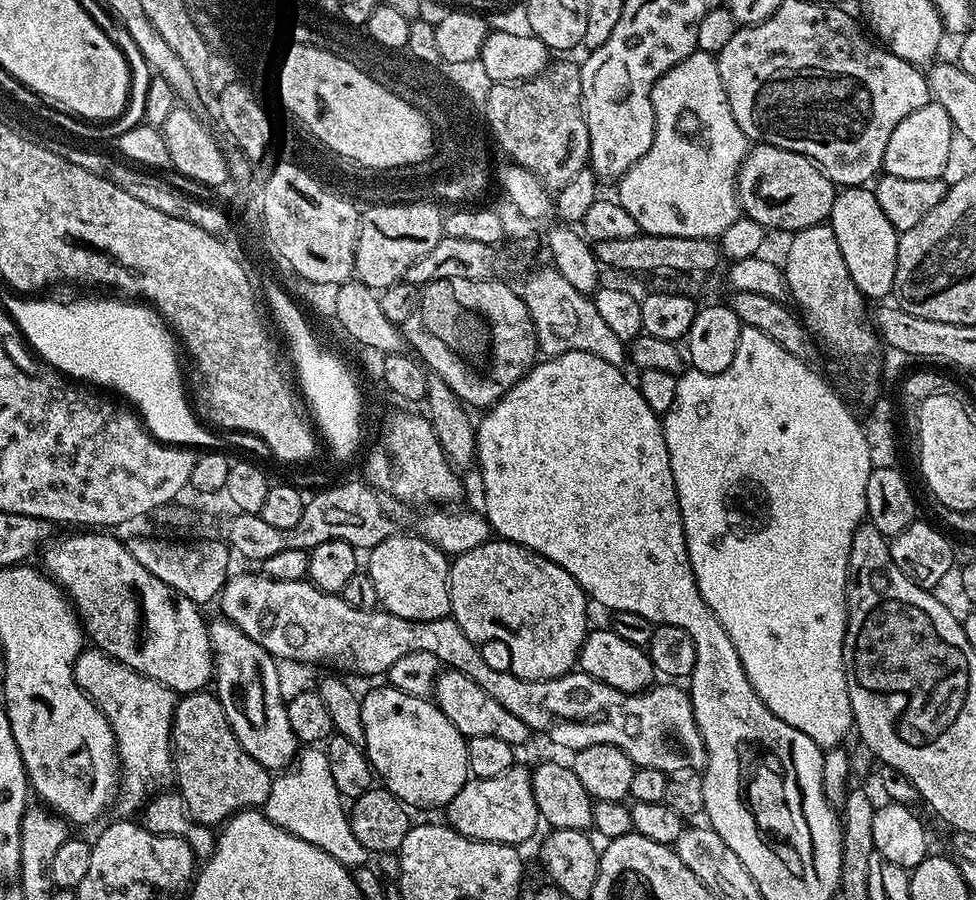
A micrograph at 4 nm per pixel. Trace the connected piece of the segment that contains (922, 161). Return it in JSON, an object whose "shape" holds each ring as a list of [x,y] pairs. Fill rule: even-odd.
{"shape":[[[930,100],[926,106],[908,114],[894,128],[894,133],[890,134],[881,164],[883,173],[907,179],[941,179],[946,173],[947,162],[950,161],[949,152],[953,137],[954,129],[950,116],[939,103]]]}

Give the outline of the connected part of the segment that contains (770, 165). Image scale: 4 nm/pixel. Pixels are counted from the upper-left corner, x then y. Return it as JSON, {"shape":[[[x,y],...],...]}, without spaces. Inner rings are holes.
{"shape":[[[763,142],[749,147],[736,175],[736,199],[740,202],[741,213],[766,230],[777,228],[787,234],[825,223],[837,193],[837,185],[810,157]]]}

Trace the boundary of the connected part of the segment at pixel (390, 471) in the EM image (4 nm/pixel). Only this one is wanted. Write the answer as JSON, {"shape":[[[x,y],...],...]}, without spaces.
{"shape":[[[408,410],[412,412],[392,412],[389,414],[388,417],[385,418],[384,421],[380,424],[380,429],[376,432],[376,437],[372,440],[372,445],[367,448],[366,451],[363,453],[364,456],[364,476],[363,479],[367,481],[367,483],[371,484],[373,488],[376,489],[377,492],[383,494],[385,497],[393,496],[396,500],[401,500],[404,504],[424,504],[428,506],[447,506],[453,502],[459,501],[461,498],[460,495],[463,494],[464,488],[460,485],[460,476],[461,473],[457,471],[451,461],[448,460],[447,454],[443,452],[442,446],[439,445],[438,442],[438,435],[434,432],[434,426],[431,425],[431,422],[427,415],[421,414],[419,416],[416,413],[416,410]]]}

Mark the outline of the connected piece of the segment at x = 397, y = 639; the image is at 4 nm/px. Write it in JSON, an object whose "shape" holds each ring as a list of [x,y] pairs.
{"shape":[[[240,572],[229,575],[221,589],[218,597],[218,605],[222,611],[223,619],[229,620],[234,626],[238,626],[238,630],[242,630],[242,634],[246,634],[246,638],[254,638],[254,642],[258,642],[258,646],[262,646],[262,650],[266,650],[272,656],[276,657],[277,661],[285,662],[284,660],[297,660],[300,664],[338,664],[348,670],[357,672],[360,676],[380,676],[383,677],[390,670],[390,666],[394,666],[394,662],[398,662],[398,658],[402,658],[405,654],[414,654],[414,652],[427,652],[434,654],[434,658],[438,658],[444,668],[453,668],[462,674],[466,674],[466,678],[470,678],[470,682],[478,682],[478,686],[482,686],[482,690],[486,690],[486,694],[490,694],[490,698],[495,698],[497,702],[502,702],[502,706],[510,713],[519,718],[533,733],[541,732],[542,735],[548,736],[548,740],[552,744],[557,744],[560,748],[569,748],[569,753],[576,753],[586,746],[598,746],[605,744],[606,746],[618,746],[622,750],[626,750],[626,754],[631,758],[632,763],[637,768],[653,768],[654,770],[662,770],[663,772],[673,772],[674,770],[686,770],[694,768],[697,770],[703,769],[708,762],[706,754],[706,746],[702,734],[698,730],[698,722],[694,718],[694,710],[692,709],[692,698],[687,691],[684,692],[672,682],[660,682],[655,686],[646,688],[642,692],[623,692],[622,690],[614,690],[614,686],[606,686],[606,682],[598,682],[594,678],[590,678],[585,672],[573,670],[567,672],[565,676],[558,678],[550,678],[549,680],[523,680],[515,676],[510,670],[504,672],[500,668],[495,668],[482,653],[479,652],[477,641],[466,638],[466,634],[462,630],[462,626],[458,626],[458,622],[452,619],[451,615],[443,616],[442,618],[434,618],[433,620],[411,620],[410,618],[398,618],[398,614],[390,614],[383,610],[371,612],[370,610],[354,610],[354,606],[348,605],[339,594],[334,592],[323,592],[318,590],[318,586],[311,584],[306,578],[303,580],[295,580],[294,582],[282,582],[275,580],[269,576],[256,572]]]}

